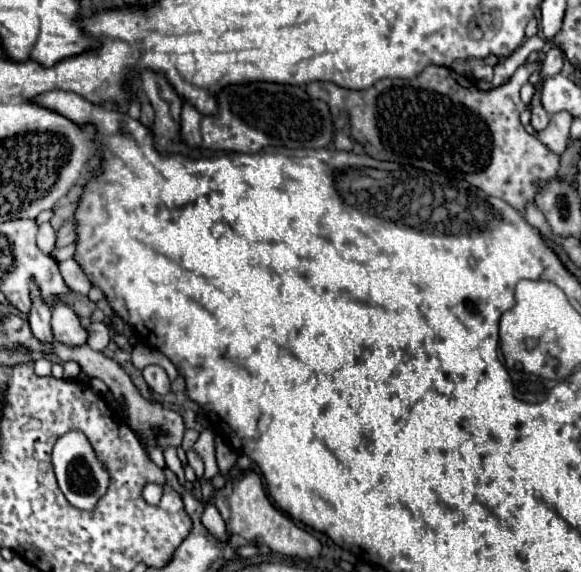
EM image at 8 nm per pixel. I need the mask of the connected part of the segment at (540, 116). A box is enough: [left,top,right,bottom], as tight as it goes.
[530,95,550,131]

